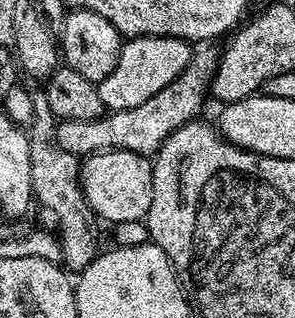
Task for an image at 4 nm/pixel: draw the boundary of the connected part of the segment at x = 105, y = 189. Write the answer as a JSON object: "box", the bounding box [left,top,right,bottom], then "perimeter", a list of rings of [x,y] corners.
{"box":[80,150,154,224],"perimeter":[[[106,150],[91,154],[80,166],[86,203],[107,224],[145,219],[148,208],[152,208],[153,175],[154,167],[147,155],[126,150]]]}

